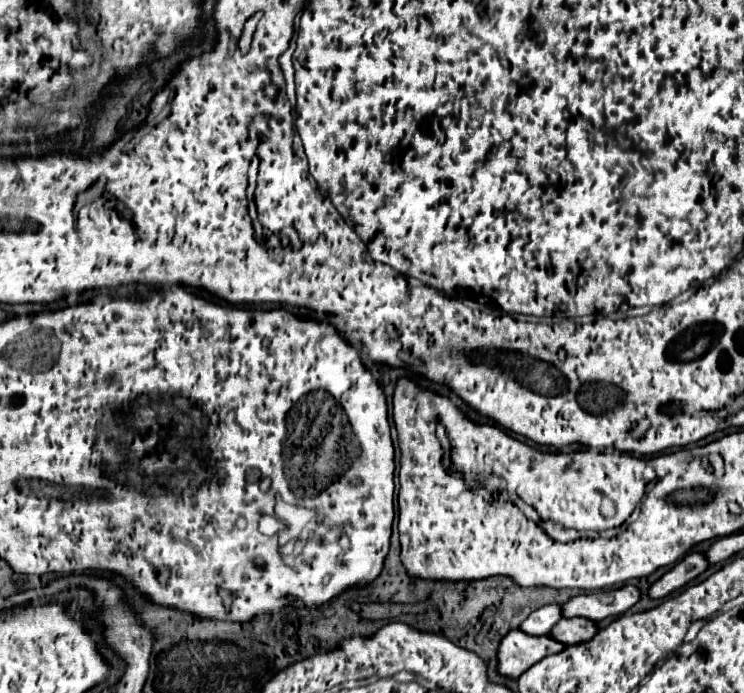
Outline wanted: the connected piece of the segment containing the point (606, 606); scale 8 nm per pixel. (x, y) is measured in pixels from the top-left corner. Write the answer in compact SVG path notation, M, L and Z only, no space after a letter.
M634 586L580 594L580 596L570 598L562 606L562 616L564 618L588 618L592 622L600 622L608 616L620 616L630 606L634 606L638 598L640 598L640 592Z

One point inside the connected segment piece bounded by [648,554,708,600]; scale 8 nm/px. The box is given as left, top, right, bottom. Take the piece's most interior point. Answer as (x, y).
(693, 565)

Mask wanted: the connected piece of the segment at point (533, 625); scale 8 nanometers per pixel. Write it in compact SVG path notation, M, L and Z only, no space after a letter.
M548 604L544 608L538 608L532 612L522 624L520 630L524 630L530 636L544 636L552 630L552 626L560 620L560 606L558 604Z

